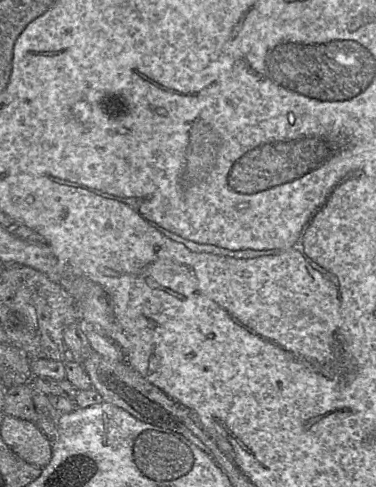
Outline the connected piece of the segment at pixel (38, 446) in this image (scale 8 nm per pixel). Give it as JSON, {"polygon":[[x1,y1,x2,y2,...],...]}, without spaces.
{"polygon":[[5,414,1,424,1,437,25,462,39,468,49,464,52,444,35,423]]}

